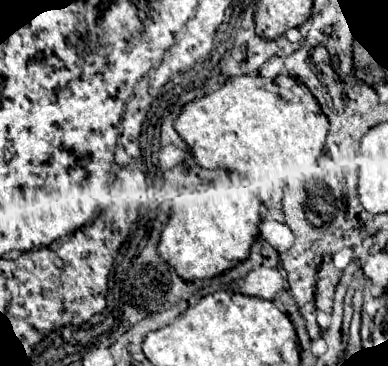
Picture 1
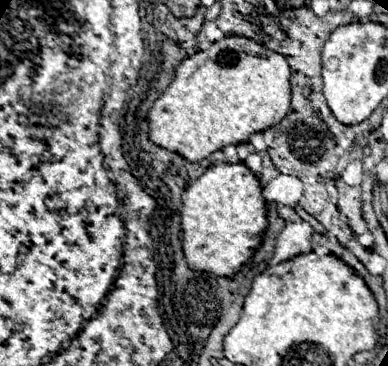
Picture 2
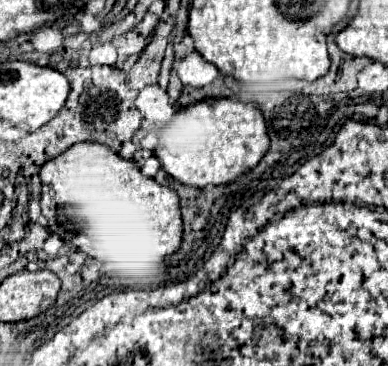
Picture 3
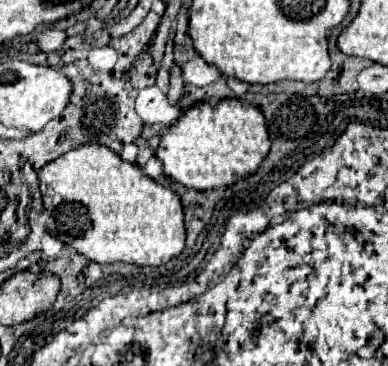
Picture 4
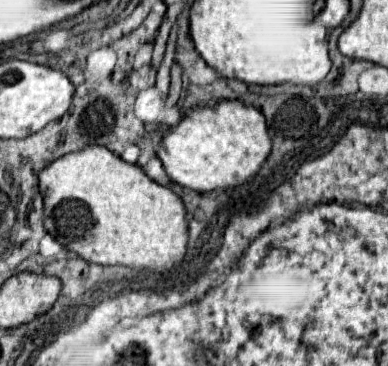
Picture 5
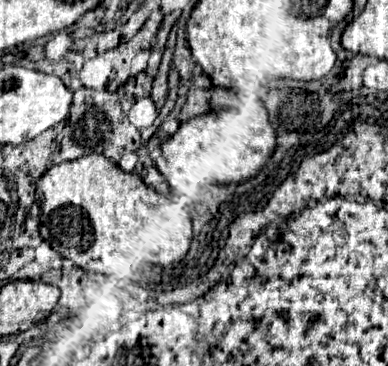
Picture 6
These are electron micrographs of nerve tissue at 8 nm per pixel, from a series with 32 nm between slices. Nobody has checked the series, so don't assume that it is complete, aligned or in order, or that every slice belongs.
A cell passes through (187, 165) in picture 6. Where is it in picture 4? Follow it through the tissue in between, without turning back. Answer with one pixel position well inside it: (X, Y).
(212, 146)

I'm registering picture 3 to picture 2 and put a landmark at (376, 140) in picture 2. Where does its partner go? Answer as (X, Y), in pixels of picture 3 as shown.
(65, 47)

